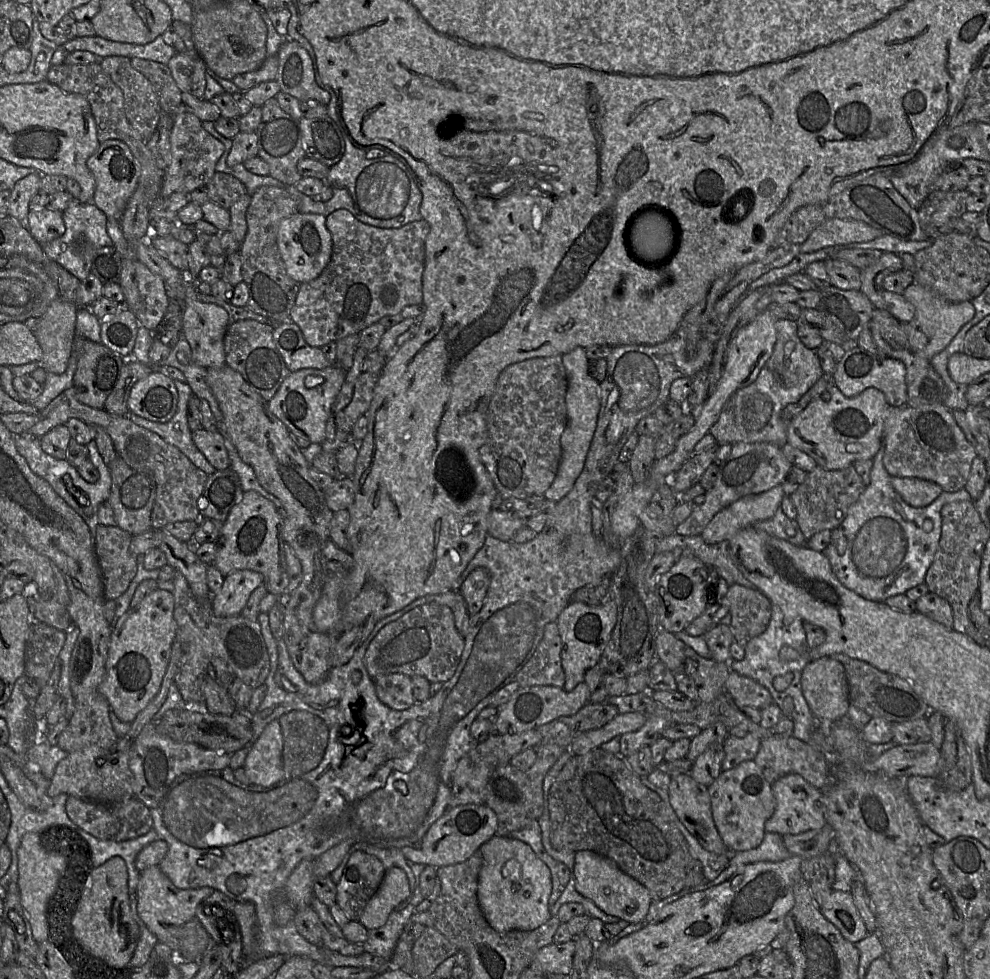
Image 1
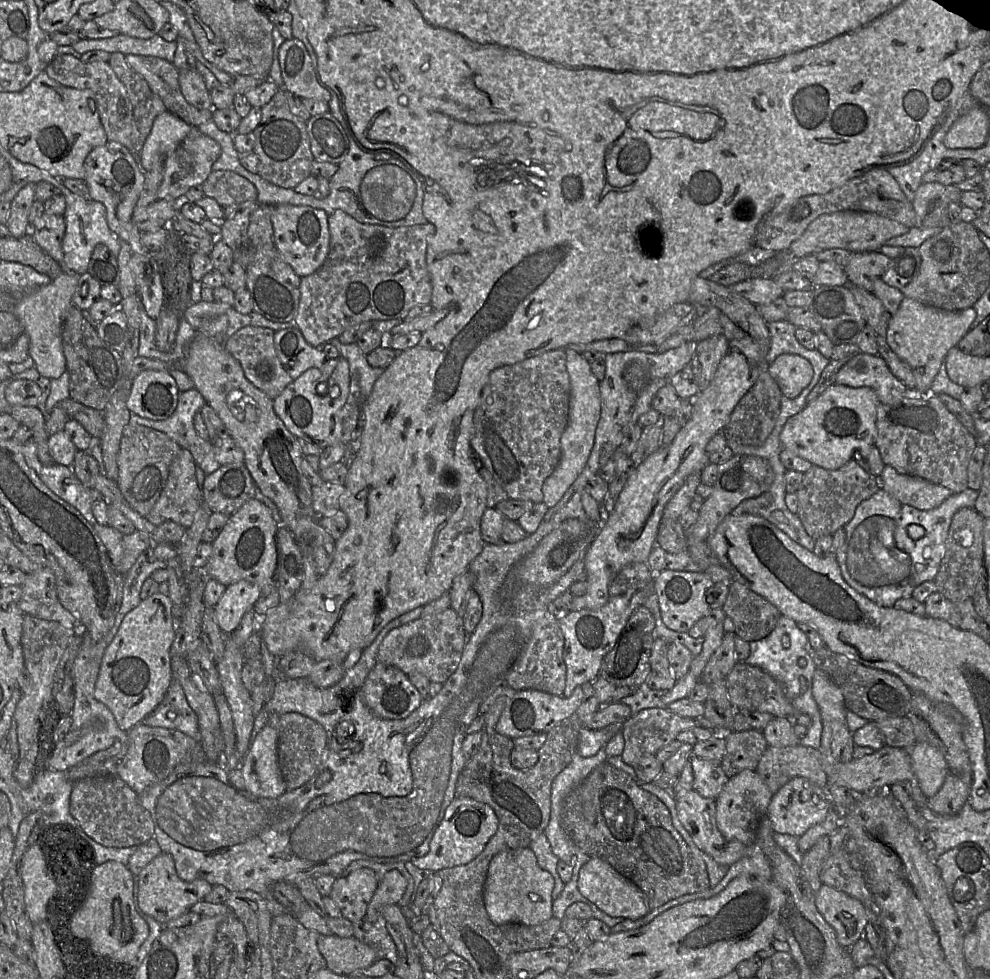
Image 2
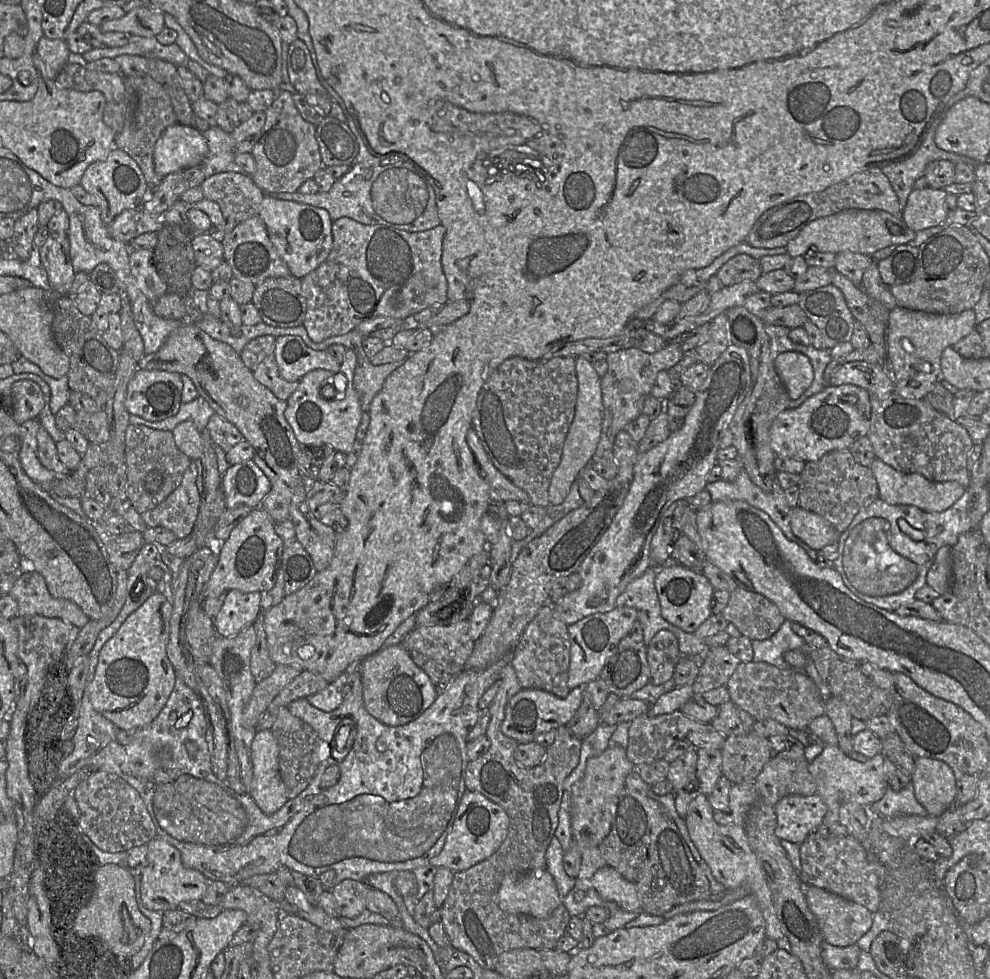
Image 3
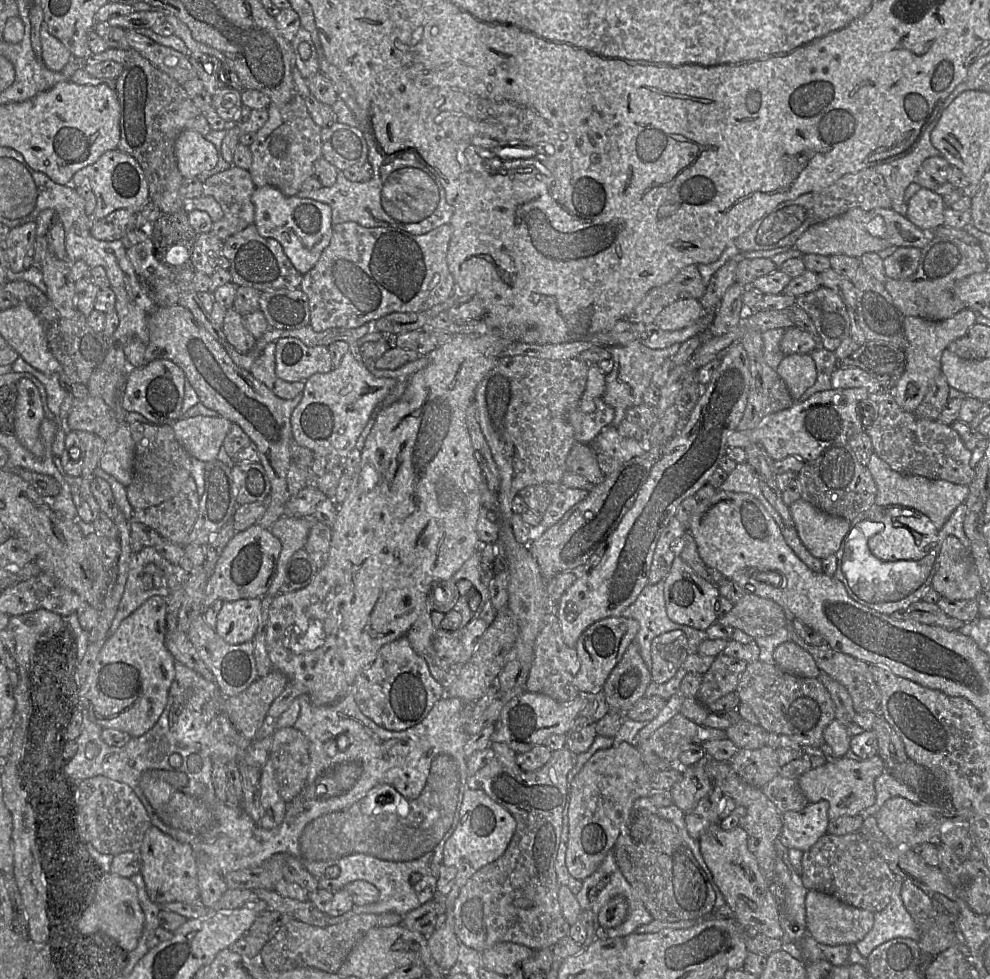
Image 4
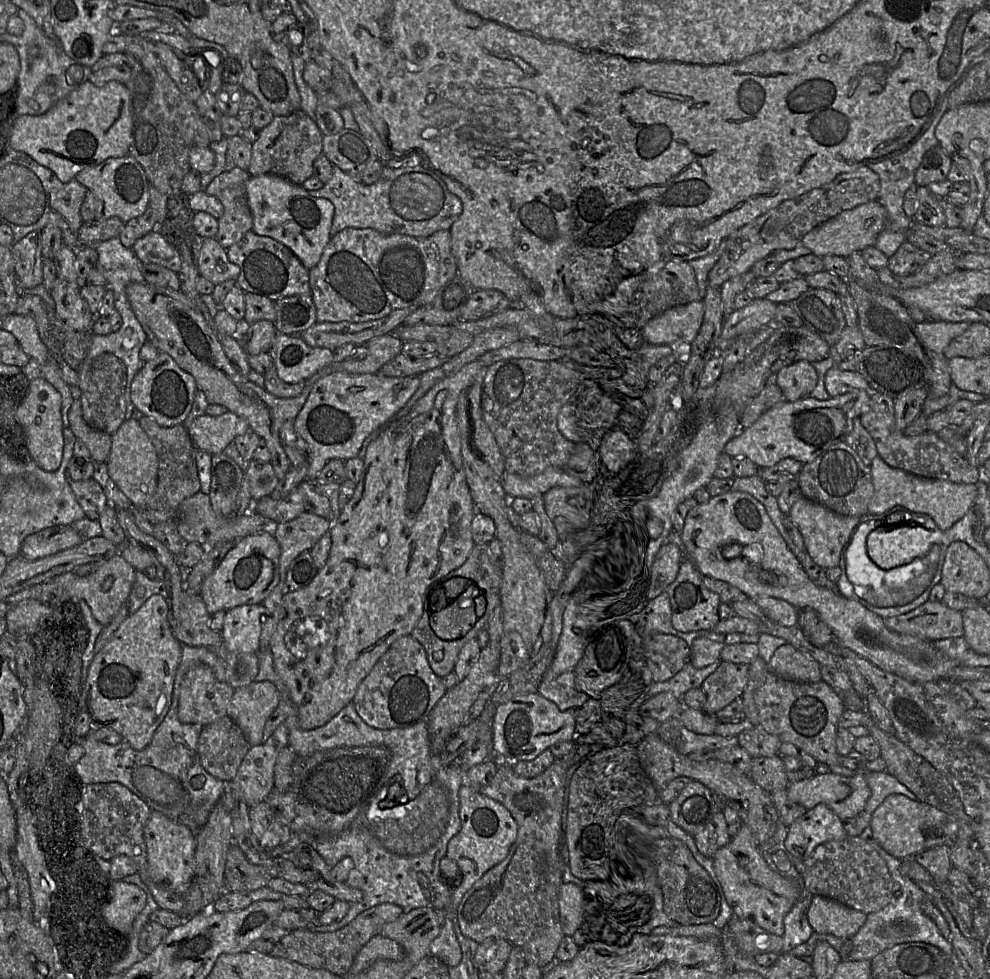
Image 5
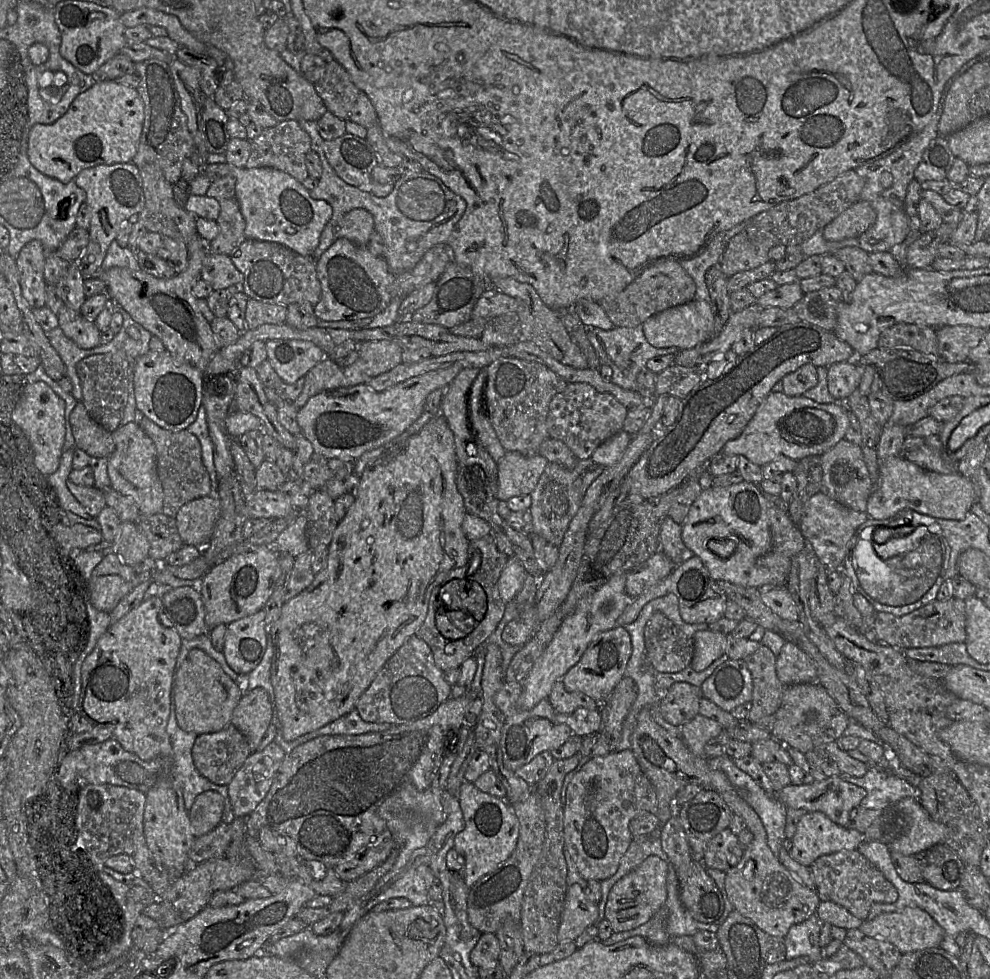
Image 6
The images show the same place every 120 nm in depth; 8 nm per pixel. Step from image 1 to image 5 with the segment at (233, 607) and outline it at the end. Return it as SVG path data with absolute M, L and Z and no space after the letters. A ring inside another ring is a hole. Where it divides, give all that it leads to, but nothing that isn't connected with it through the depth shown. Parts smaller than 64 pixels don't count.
M260 604L229 609L224 616L221 636L229 652L258 653L260 635L267 619L267 609Z

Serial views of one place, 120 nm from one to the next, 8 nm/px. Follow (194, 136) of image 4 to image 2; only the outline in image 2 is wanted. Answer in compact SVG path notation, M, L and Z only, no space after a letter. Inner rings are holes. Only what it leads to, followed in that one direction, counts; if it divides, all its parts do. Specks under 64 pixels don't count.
M168 110L159 114L153 122L141 152L143 171L163 172L165 159L189 135L192 128Z

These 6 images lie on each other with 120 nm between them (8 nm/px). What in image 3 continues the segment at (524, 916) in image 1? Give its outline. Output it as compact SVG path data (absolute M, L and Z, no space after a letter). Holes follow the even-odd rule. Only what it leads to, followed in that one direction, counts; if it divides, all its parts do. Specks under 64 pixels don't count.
M547 870L503 877L497 894L498 907L508 914L525 914L544 919L561 905L556 884Z

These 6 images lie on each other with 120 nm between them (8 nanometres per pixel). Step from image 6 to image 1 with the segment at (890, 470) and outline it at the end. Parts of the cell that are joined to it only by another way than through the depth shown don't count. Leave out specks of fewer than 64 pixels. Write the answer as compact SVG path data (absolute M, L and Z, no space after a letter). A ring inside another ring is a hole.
M891 477L895 491L913 507L926 507L942 492L940 485L919 478Z

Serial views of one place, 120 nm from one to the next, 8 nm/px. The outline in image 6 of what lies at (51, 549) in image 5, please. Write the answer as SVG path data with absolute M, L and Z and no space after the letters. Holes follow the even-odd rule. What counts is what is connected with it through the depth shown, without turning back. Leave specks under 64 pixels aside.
M58 523L51 529L51 536L63 552L88 550L103 541L101 531L82 524Z

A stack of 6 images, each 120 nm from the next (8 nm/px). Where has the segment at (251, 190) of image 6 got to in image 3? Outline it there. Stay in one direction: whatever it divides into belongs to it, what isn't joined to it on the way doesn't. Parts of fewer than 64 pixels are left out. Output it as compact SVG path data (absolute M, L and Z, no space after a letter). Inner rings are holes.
M265 194L259 216L278 255L287 264L294 277L303 278L315 270L329 255L333 244L333 221L326 209Z

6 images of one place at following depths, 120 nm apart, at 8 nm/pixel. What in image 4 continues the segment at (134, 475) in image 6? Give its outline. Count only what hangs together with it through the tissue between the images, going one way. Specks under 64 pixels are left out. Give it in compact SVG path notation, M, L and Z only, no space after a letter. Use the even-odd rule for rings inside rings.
M121 423L117 431L105 440L99 467L127 487L133 479L135 448L129 424Z

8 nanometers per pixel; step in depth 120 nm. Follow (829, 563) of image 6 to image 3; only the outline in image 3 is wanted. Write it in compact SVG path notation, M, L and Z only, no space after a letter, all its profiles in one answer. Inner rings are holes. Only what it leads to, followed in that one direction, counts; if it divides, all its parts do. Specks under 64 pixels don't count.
M799 506L792 508L791 528L795 536L816 551L838 542L841 534L825 518Z

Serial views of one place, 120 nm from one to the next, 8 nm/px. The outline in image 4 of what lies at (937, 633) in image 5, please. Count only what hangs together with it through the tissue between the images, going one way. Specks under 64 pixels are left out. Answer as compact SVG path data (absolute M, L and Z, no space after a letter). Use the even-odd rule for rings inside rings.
M923 600L912 603L889 615L897 620L914 620L927 625L935 625L947 630L960 630L964 622L948 616L937 605Z

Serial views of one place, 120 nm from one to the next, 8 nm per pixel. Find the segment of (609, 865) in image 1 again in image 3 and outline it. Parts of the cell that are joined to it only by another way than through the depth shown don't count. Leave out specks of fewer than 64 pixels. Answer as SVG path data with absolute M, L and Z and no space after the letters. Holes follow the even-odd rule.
M605 866L595 872L592 886L599 896L629 912L642 912L636 887L615 869Z

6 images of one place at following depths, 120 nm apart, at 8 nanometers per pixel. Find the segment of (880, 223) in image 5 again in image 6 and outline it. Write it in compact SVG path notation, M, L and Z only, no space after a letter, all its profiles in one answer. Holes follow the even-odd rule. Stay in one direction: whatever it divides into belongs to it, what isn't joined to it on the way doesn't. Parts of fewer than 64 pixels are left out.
M859 200L822 229L823 237L831 242L858 237L875 223L876 218L871 204Z

